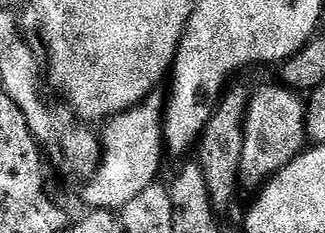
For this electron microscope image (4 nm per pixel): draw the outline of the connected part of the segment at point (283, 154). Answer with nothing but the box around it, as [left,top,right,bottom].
[240,82,306,189]

